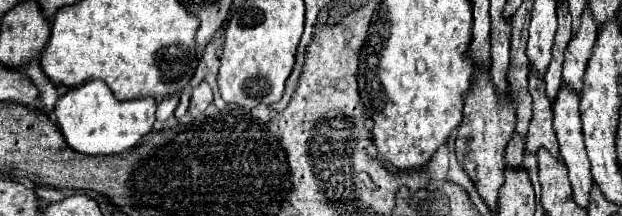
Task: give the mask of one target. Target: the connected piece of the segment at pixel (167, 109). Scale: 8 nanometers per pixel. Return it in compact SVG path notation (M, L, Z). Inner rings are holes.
M170 96L170 98L160 100L158 102L158 110L156 110L156 120L158 122L166 122L174 114L176 106L178 106L178 96Z

